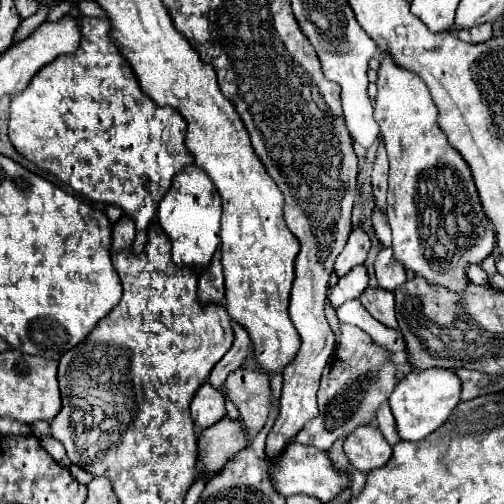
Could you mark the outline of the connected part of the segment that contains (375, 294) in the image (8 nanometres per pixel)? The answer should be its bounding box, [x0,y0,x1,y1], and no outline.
[360,287,398,329]

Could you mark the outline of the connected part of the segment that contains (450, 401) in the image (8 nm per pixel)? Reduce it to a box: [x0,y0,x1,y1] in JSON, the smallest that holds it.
[390,369,460,441]

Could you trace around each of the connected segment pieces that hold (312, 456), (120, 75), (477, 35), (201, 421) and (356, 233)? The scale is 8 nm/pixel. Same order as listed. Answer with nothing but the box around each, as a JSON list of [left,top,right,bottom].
[[264,441,350,503],[8,17,194,253],[458,23,492,43],[190,383,226,429],[334,227,370,277]]

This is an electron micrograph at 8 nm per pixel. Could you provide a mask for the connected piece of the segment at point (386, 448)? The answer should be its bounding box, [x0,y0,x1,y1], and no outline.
[344,425,392,473]

